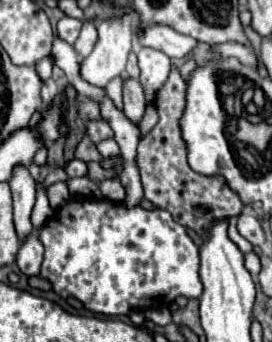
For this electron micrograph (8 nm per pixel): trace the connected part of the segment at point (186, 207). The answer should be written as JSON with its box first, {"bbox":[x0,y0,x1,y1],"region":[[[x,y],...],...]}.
{"bbox":[137,67,243,239],"region":[[[173,67],[169,81],[163,85],[163,89],[157,93],[157,111],[159,111],[159,123],[155,129],[139,141],[137,149],[137,165],[141,171],[141,181],[145,189],[145,197],[161,209],[167,209],[177,223],[181,223],[187,229],[193,229],[203,239],[207,237],[207,227],[221,217],[233,217],[243,211],[243,203],[235,191],[227,187],[227,181],[221,175],[199,175],[195,173],[187,163],[187,147],[181,137],[179,119],[183,115],[185,107],[185,89],[187,83],[179,75],[179,71]]]}

